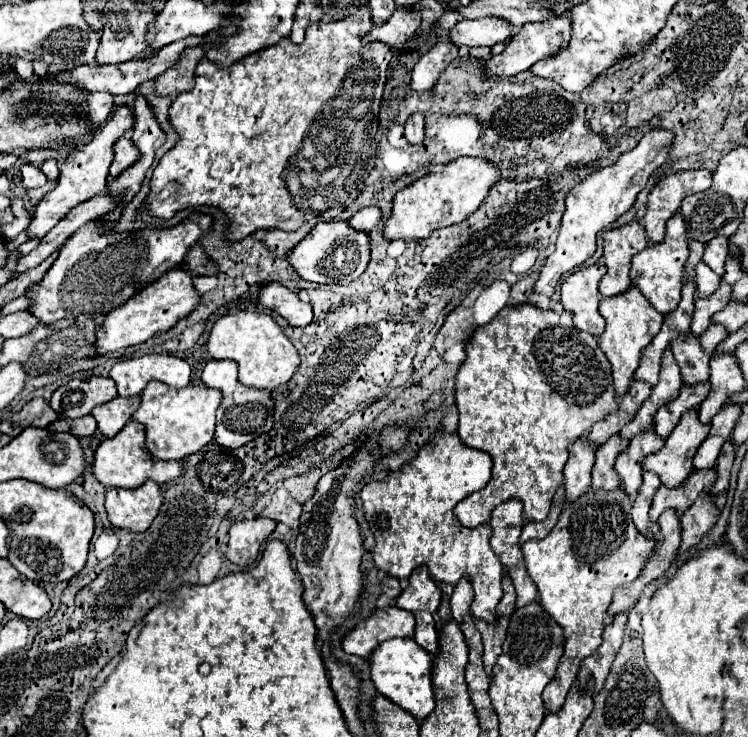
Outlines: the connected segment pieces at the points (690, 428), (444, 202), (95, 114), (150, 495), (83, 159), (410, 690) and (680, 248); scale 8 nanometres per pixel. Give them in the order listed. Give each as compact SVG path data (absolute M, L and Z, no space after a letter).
M696 410L684 412L672 434L666 438L664 448L644 458L644 468L656 472L666 486L680 486L692 472L692 458L708 436L708 430L710 424L702 424Z
M456 158L442 172L426 174L414 184L396 192L392 200L392 216L386 220L382 236L386 240L422 240L432 230L466 220L486 198L492 184L498 180L498 168L482 158Z
M92 92L86 93L86 101L90 104L90 114L88 120L92 124L104 124L108 120L108 116L112 114L114 108L114 96L110 92Z
M148 480L136 490L110 488L106 492L106 512L114 528L146 532L162 506L160 486Z
M118 106L110 120L100 128L98 134L94 134L92 142L84 144L82 148L76 148L60 166L60 178L56 182L56 188L50 190L34 208L30 226L26 228L26 234L30 240L42 238L48 230L52 230L74 206L90 200L96 194L102 194L106 190L106 178L108 178L108 168L112 164L112 146L114 142L134 126L134 114L132 108L128 106Z
M392 638L376 646L370 660L370 678L374 688L384 694L390 702L410 712L416 720L424 720L434 710L434 692L432 692L432 656L424 652L412 638Z
M674 214L666 222L666 238L658 244L648 244L642 252L638 252L632 258L632 270L630 278L632 284L636 284L642 294L650 300L650 304L660 312L668 314L676 308L680 302L680 290L684 282L684 264L688 260L688 242L686 242L686 226L680 214Z

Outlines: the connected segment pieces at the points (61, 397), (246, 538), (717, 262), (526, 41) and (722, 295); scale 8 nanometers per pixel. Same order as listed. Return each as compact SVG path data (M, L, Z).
M92 376L92 380L70 380L56 388L50 406L60 418L80 418L92 412L92 408L110 402L116 396L116 384L110 378Z
M256 516L254 520L242 520L232 524L230 542L226 550L226 558L236 566L252 566L260 554L262 544L274 532L276 522Z
M716 236L716 240L710 240L704 248L704 262L718 274L724 276L724 260L728 256L728 240L724 236Z
M552 16L544 22L530 22L530 24L524 24L522 30L512 36L506 44L506 50L498 56L490 56L484 66L482 66L482 76L488 78L488 76L516 76L524 70L530 70L530 66L538 60L544 60L552 54L556 54L558 50L566 48L568 46L568 40L570 40L570 20L568 16Z
M720 280L720 288L714 292L714 294L710 294L708 298L698 298L694 304L696 304L696 308L694 308L694 316L692 316L692 332L696 334L696 336L700 336L708 326L710 326L710 318L712 318L712 314L716 314L716 312L720 312L726 304L728 304L728 296L730 296L732 292L730 292L730 288L728 288L728 284L724 284L724 280Z

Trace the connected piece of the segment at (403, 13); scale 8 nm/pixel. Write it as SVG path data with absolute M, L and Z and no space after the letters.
M398 8L382 26L374 26L366 36L364 44L368 42L384 42L388 46L398 46L414 36L420 26L420 14L410 8Z

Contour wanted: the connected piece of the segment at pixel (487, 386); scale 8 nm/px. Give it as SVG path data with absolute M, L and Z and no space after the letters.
M520 304L520 306L504 306L496 318L484 326L478 326L474 328L474 332L470 334L470 340L466 342L466 360L462 362L462 366L458 368L458 374L456 374L456 406L458 406L458 412L460 412L460 422L458 422L458 436L460 440L470 446L470 448L476 448L476 450L484 450L492 456L494 460L494 468L492 468L492 478L490 482L484 486L482 494L484 498L464 498L454 514L458 516L458 522L466 528L476 528L480 524L486 524L490 520L490 514L492 510L496 508L496 504L502 504L510 498L518 498L522 500L524 504L524 520L526 522L532 522L532 520L544 520L550 512L550 506L552 506L552 496L556 492L556 486L562 484L562 468L568 460L568 444L574 442L576 438L584 436L590 432L592 424L602 420L604 416L612 414L618 410L618 404L616 404L616 394L614 394L614 384L612 384L612 376L610 376L610 362L608 358L604 356L604 352L600 350L598 346L598 340L584 332L584 330L578 330L574 324L572 324L572 314L570 312L554 312L554 310L540 310L532 304Z

